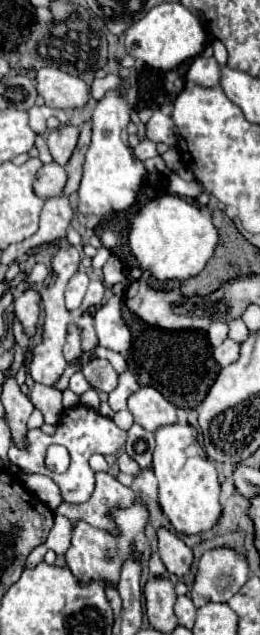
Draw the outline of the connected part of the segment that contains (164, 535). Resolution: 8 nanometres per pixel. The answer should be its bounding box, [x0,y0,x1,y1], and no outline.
[158,528,194,578]

